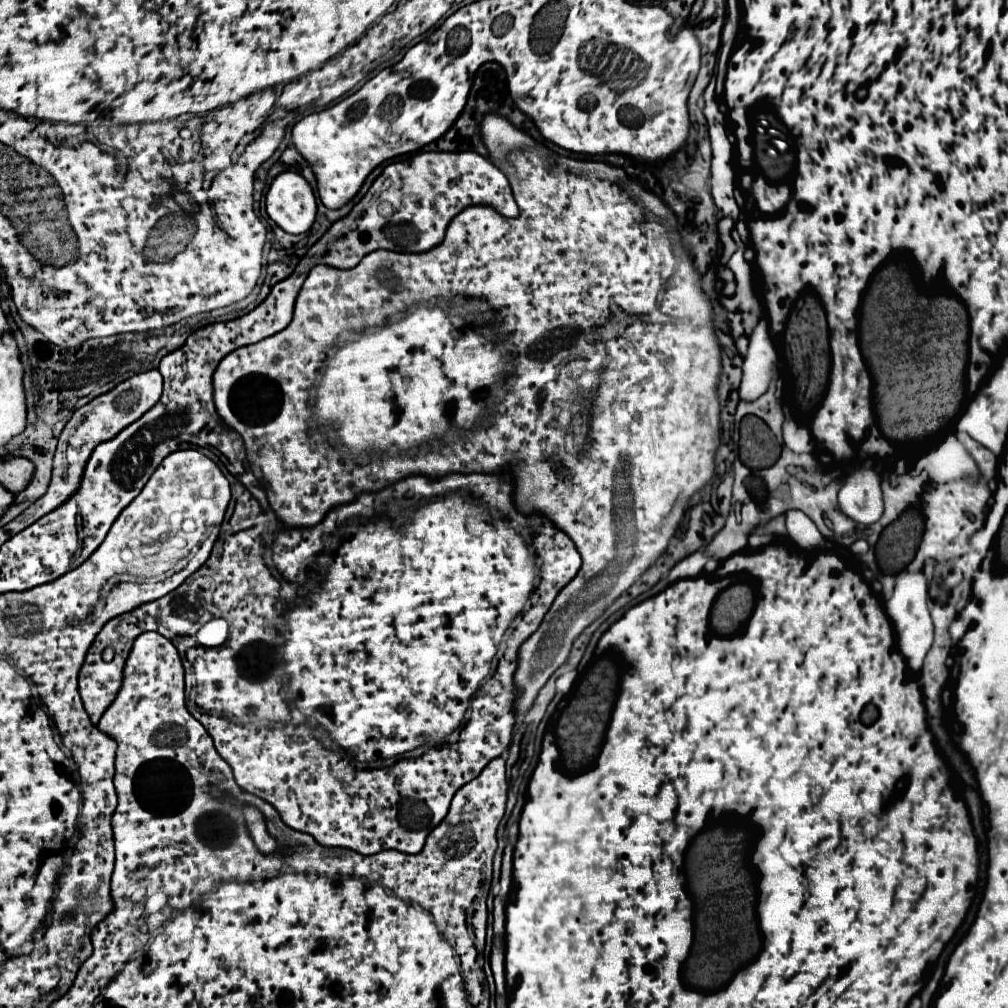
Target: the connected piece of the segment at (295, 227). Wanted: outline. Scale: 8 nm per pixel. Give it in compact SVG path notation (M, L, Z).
M281 172L265 200L267 214L289 234L307 232L317 214L317 200L311 184L299 172Z

